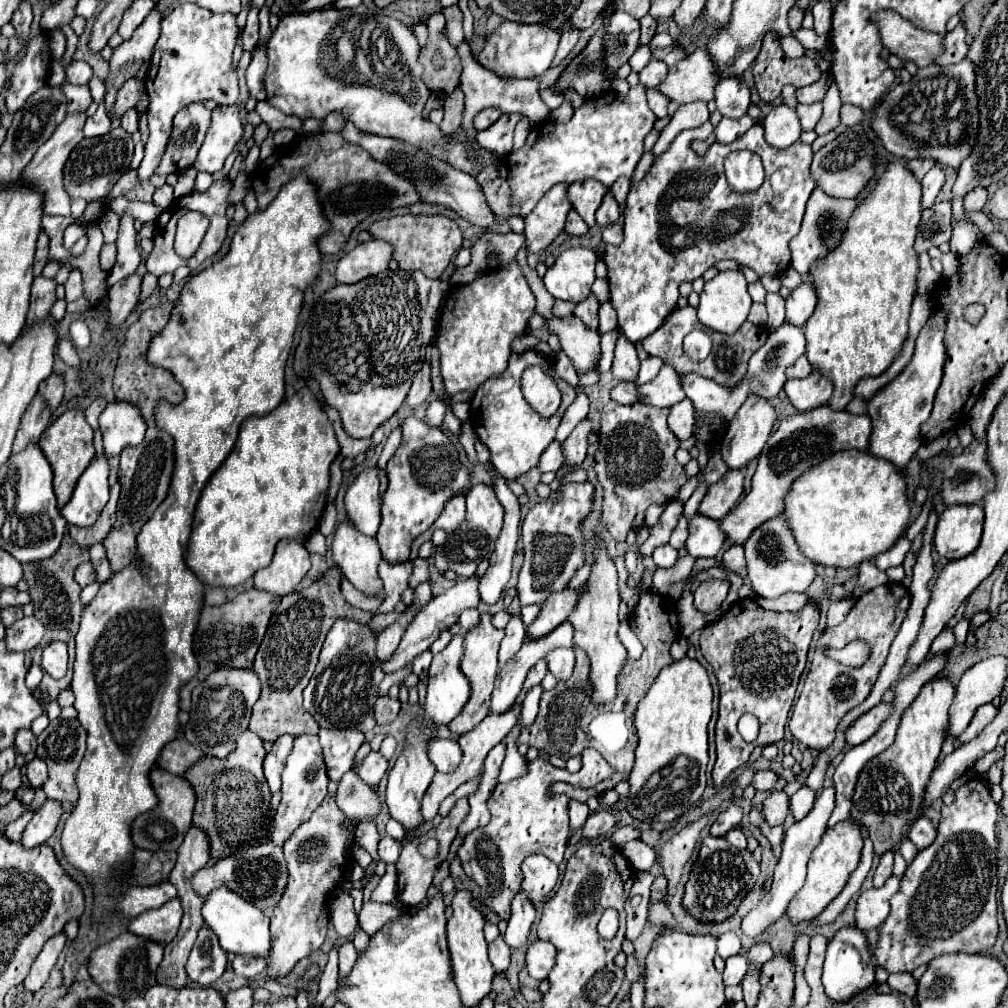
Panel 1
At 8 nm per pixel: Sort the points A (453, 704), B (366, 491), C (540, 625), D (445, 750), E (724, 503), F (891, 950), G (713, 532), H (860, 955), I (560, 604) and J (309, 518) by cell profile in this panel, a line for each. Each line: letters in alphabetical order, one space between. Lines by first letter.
A
B
C I
D
E
F
G
H
J

